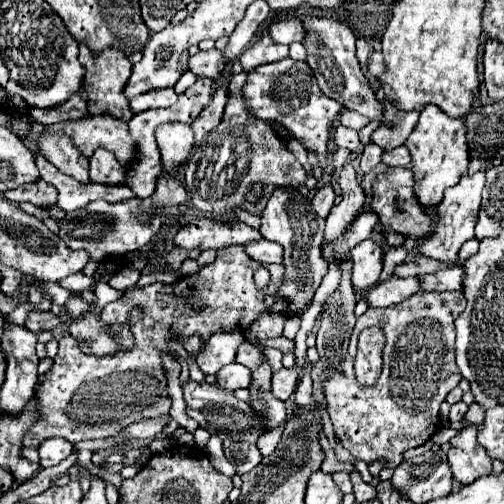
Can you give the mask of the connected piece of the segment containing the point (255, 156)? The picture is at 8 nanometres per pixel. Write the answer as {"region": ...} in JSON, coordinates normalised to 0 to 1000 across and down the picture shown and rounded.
{"region":[[[488,141],[472,149],[456,149],[452,165],[452,204],[440,228],[440,240],[425,260],[409,268],[409,276],[385,296],[381,312],[369,319],[365,351],[369,375],[377,379],[381,403],[389,415],[433,427],[460,423],[464,411],[508,419],[512,407],[496,407],[484,399],[484,387],[496,363],[520,363],[524,371],[560,371],[560,367],[599,367],[607,359],[607,339],[587,319],[587,312],[567,296],[567,284],[540,260],[532,240],[504,240],[476,188],[476,173],[484,169]]]}

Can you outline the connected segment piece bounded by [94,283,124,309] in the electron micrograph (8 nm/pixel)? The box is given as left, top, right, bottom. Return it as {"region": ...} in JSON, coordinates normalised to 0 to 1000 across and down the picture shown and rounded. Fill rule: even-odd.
{"region":[[[198,562],[198,565],[190,565],[190,609],[210,609],[214,601],[222,601],[222,597],[234,597],[246,581],[242,577],[230,577],[230,573],[222,573],[214,562]]]}

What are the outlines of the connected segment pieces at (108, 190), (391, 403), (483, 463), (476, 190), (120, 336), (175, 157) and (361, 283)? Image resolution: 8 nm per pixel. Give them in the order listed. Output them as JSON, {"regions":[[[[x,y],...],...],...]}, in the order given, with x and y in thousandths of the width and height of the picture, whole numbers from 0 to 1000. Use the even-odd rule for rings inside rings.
{"regions":[[[[48,284],[60,300],[67,300],[71,308],[71,327],[79,331],[79,351],[107,367],[115,375],[115,411],[127,415],[131,423],[151,419],[159,411],[171,411],[175,403],[190,399],[190,395],[206,395],[214,403],[238,403],[250,395],[262,395],[262,379],[254,371],[222,371],[222,367],[190,367],[190,363],[155,363],[151,355],[135,355],[135,347],[123,347],[119,339],[103,335],[99,323],[87,323],[87,315],[79,315],[79,300],[71,300],[71,292],[63,292],[63,284]]],[[[885,577],[885,581],[825,581],[810,589],[806,597],[766,609],[766,613],[730,613],[718,629],[710,629],[706,649],[698,657],[690,700],[679,712],[675,728],[667,728],[663,744],[639,756],[643,788],[651,800],[651,823],[663,843],[663,859],[675,871],[675,879],[698,899],[702,911],[726,915],[738,923],[750,911],[762,911],[770,931],[782,931],[794,915],[802,895],[841,883],[869,851],[873,851],[873,804],[885,792],[885,784],[913,760],[917,744],[913,732],[901,720],[901,669],[905,657],[897,657],[897,641],[905,625],[921,617],[921,585],[917,577]],[[726,649],[754,649],[766,665],[762,681],[762,720],[758,720],[758,744],[750,760],[738,768],[718,768],[706,756],[702,740],[702,708],[708,700],[710,665]]],[[[925,843],[893,875],[889,923],[897,931],[901,950],[917,962],[933,962],[948,946],[976,938],[976,911],[968,911],[968,899],[960,895],[960,887],[948,883],[944,863],[948,863],[944,847]]],[[[960,339],[940,343],[937,351],[929,351],[929,347],[917,351],[905,371],[885,379],[877,403],[865,415],[869,442],[857,454],[857,462],[829,490],[829,502],[837,510],[865,514],[865,518],[877,518],[877,522],[909,522],[913,490],[929,474],[940,474],[940,450],[944,450],[944,435],[948,435],[948,415],[952,415],[952,403],[956,403],[956,375],[960,375]]],[[[194,613],[171,617],[159,633],[131,637],[139,665],[155,677],[163,700],[210,708],[266,688],[266,669],[254,645],[206,645]]],[[[325,244],[310,256],[310,288],[321,308],[321,327],[345,335],[365,323],[385,296],[385,268],[369,244]]],[[[726,474],[710,482],[698,498],[698,565],[702,573],[726,577],[730,569],[742,569],[750,562],[750,550],[758,542],[758,518],[762,518],[762,486],[746,482],[742,474]]]]}

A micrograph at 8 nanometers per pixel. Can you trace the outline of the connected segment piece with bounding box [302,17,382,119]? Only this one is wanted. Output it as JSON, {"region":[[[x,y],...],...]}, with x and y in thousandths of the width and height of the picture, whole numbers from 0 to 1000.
{"region":[[[603,34],[599,46],[607,54],[607,73],[599,81],[599,89],[611,101],[607,125],[623,141],[639,185],[651,188],[655,196],[667,196],[687,216],[710,220],[734,236],[758,232],[758,208],[746,200],[742,181],[734,177],[730,157],[722,153],[718,133],[706,117],[706,93],[702,93],[706,73],[694,62],[694,54],[687,54],[663,38],[647,38],[647,34]]]}

